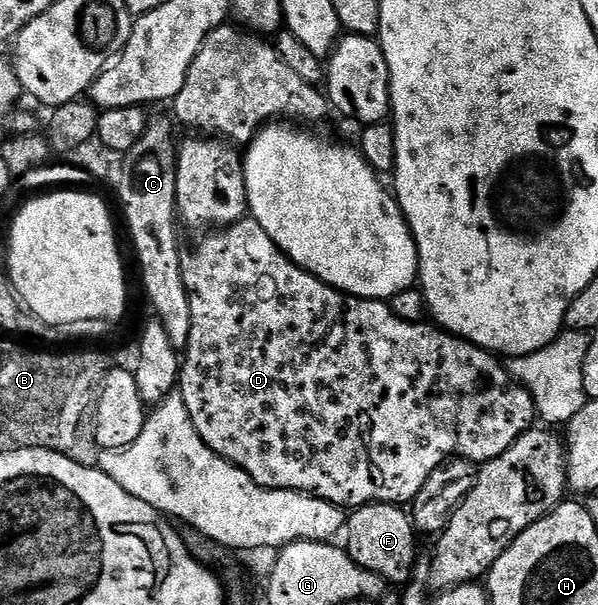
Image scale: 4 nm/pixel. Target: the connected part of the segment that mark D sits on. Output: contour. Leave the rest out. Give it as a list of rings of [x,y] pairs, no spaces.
[[[247,216],[241,222],[234,223],[233,226],[223,229],[221,232],[210,232],[206,239],[199,244],[195,250],[186,250],[182,255],[182,275],[184,276],[184,288],[188,292],[188,300],[192,308],[192,328],[188,332],[188,344],[184,351],[184,361],[180,366],[178,376],[177,393],[181,394],[184,400],[184,408],[188,408],[188,416],[192,416],[192,424],[196,428],[196,432],[204,440],[204,444],[208,444],[208,448],[212,448],[212,452],[216,452],[221,458],[226,458],[233,466],[246,470],[248,476],[252,476],[252,480],[256,480],[256,484],[260,484],[266,490],[297,490],[300,494],[312,494],[316,498],[323,498],[332,504],[343,508],[357,508],[366,506],[369,502],[393,502],[395,504],[413,503],[414,497],[420,492],[420,488],[424,488],[424,484],[428,480],[428,476],[432,476],[432,472],[436,472],[438,466],[443,466],[445,462],[457,456],[466,458],[469,462],[475,464],[485,464],[496,460],[496,456],[500,456],[504,452],[508,452],[508,448],[512,448],[512,444],[516,444],[516,440],[531,429],[536,422],[536,411],[534,401],[531,400],[530,394],[514,381],[510,375],[509,369],[505,365],[502,366],[497,357],[490,351],[480,348],[471,342],[465,342],[459,338],[457,334],[450,334],[437,324],[425,322],[405,322],[400,320],[400,316],[396,316],[392,312],[389,301],[379,300],[377,298],[357,298],[351,294],[344,294],[334,290],[328,284],[324,284],[316,276],[312,276],[307,270],[302,270],[292,259],[288,257],[272,240],[272,236],[268,236],[268,232],[264,232],[264,228],[260,228],[260,224],[253,218]]]

